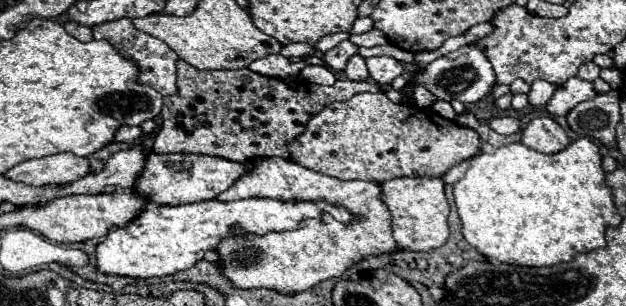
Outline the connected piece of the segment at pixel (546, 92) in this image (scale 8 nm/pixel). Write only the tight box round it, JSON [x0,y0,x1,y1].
[528,79,558,107]

